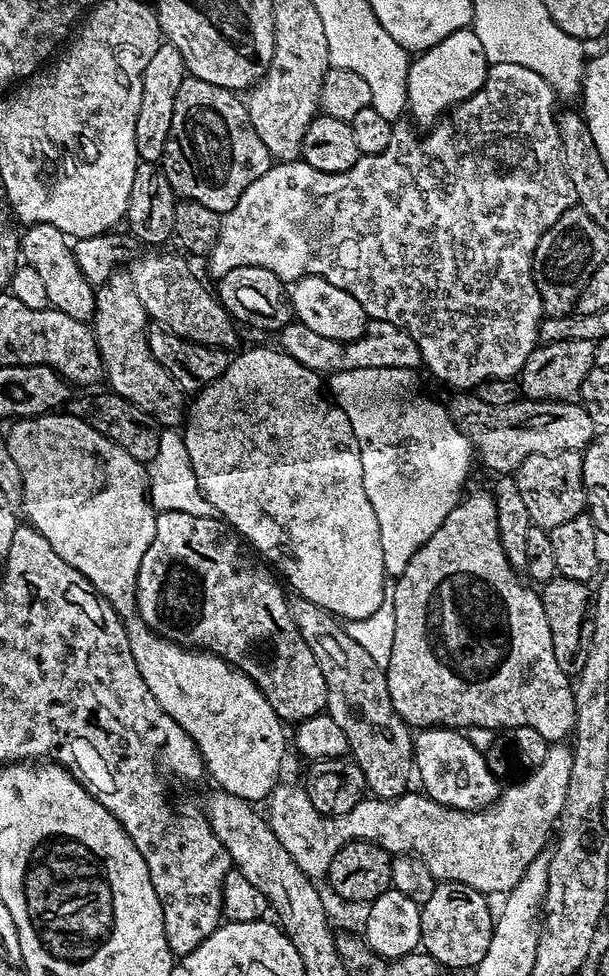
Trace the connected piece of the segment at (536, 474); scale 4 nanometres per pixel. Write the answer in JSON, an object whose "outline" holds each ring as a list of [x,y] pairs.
{"outline":[[[558,451],[553,455],[530,455],[515,469],[518,491],[531,523],[538,529],[551,530],[564,522],[570,522],[585,511],[588,496],[582,484],[582,455],[576,451]]]}

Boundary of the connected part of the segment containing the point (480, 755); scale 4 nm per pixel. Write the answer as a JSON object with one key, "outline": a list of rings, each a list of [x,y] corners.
{"outline":[[[421,729],[414,738],[414,755],[416,774],[422,780],[425,795],[440,805],[474,812],[488,808],[499,799],[498,780],[489,769],[485,753],[478,751],[459,729]]]}

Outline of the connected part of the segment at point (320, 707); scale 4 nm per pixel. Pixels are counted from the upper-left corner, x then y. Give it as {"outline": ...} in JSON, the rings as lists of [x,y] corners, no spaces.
{"outline":[[[164,511],[157,513],[156,534],[150,547],[142,556],[139,567],[138,582],[136,583],[136,598],[134,606],[141,623],[156,633],[161,639],[166,638],[182,646],[190,646],[192,650],[212,652],[221,658],[223,663],[232,664],[247,681],[255,685],[259,695],[268,702],[271,710],[282,720],[297,724],[313,716],[319,715],[326,707],[326,682],[322,676],[321,667],[314,658],[311,643],[297,626],[290,614],[285,589],[278,586],[275,575],[265,566],[265,563],[251,550],[251,547],[240,537],[239,532],[227,521],[219,517],[194,515],[178,511]]]}

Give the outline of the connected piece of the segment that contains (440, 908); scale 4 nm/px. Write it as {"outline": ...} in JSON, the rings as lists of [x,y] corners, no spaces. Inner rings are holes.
{"outline":[[[439,881],[435,893],[421,905],[421,938],[423,951],[440,954],[473,954],[479,956],[488,949],[488,938],[495,924],[485,893],[464,883]]]}

